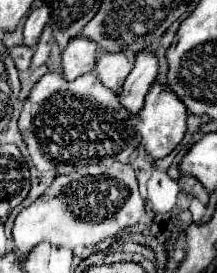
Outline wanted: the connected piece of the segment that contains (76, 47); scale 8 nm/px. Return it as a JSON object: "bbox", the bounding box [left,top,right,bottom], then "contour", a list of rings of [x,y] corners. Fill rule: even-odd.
{"bbox":[62,36,98,80],"contour":[[[76,36],[68,42],[62,52],[62,74],[66,80],[76,80],[78,76],[94,68],[98,46],[84,36]]]}

